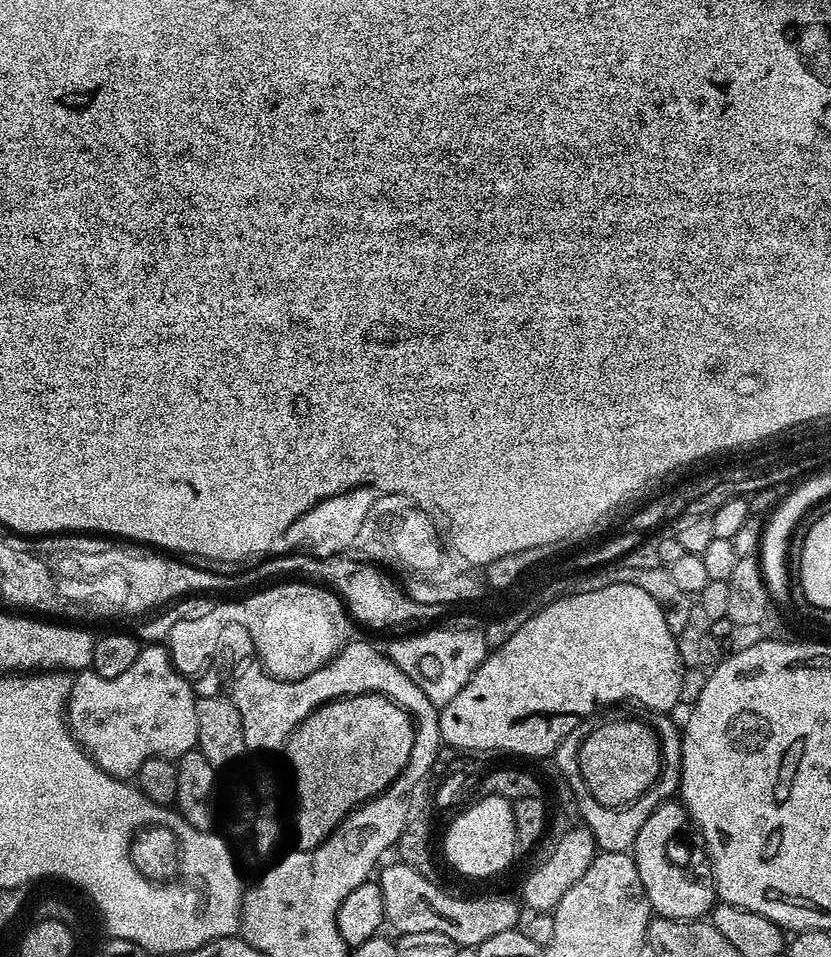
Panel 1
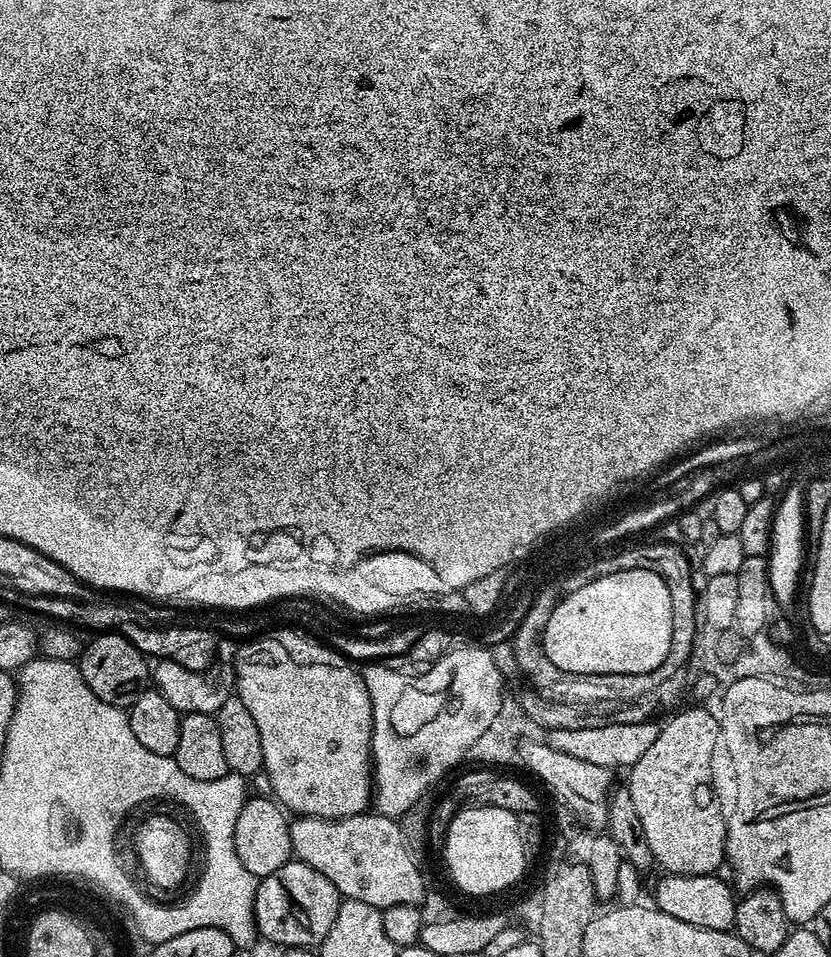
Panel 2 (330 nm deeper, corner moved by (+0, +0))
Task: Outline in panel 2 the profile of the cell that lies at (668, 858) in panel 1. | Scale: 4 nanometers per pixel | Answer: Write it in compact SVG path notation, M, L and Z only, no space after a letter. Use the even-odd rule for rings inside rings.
M692 706L696 708L684 708L677 716L669 715L668 721L663 721L658 738L654 738L654 742L650 745L650 750L646 750L646 754L642 754L642 758L638 758L638 762L632 765L627 773L628 780L626 786L630 790L630 798L634 798L634 810L638 810L638 818L642 821L642 831L646 834L646 842L650 842L650 850L652 851L652 859L657 865L664 867L665 873L673 876L711 876L717 871L719 864L725 863L724 844L728 841L728 826L726 823L725 813L720 813L720 804L716 801L716 792L712 789L712 755L715 754L716 748L718 752L718 741L720 740L720 721L715 711L707 712L707 707Z

